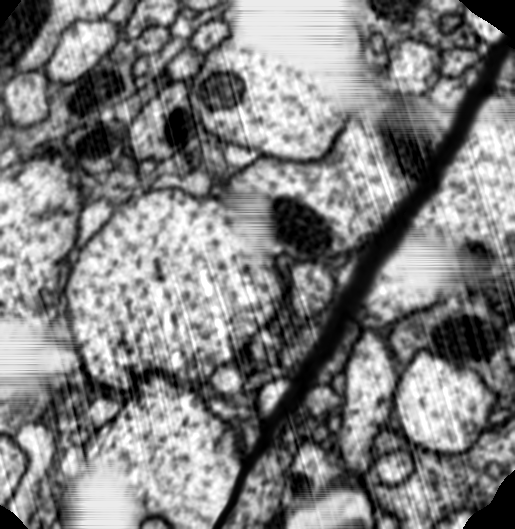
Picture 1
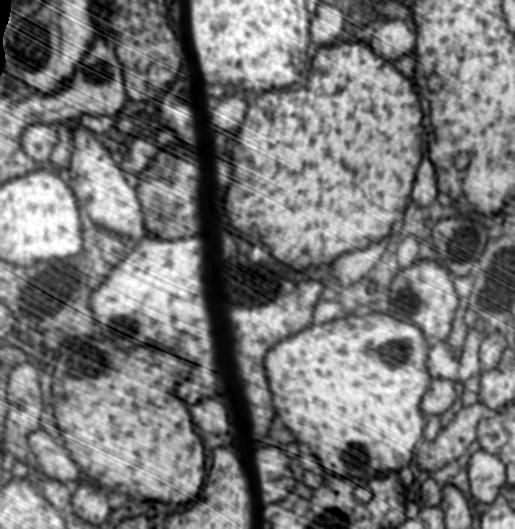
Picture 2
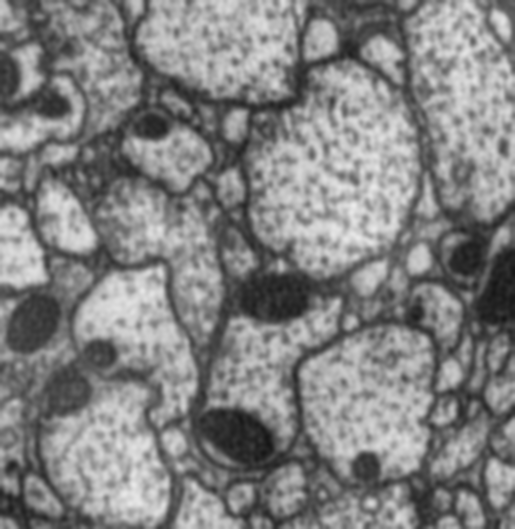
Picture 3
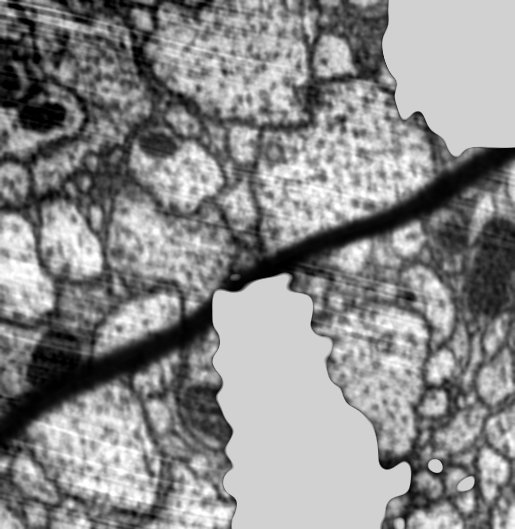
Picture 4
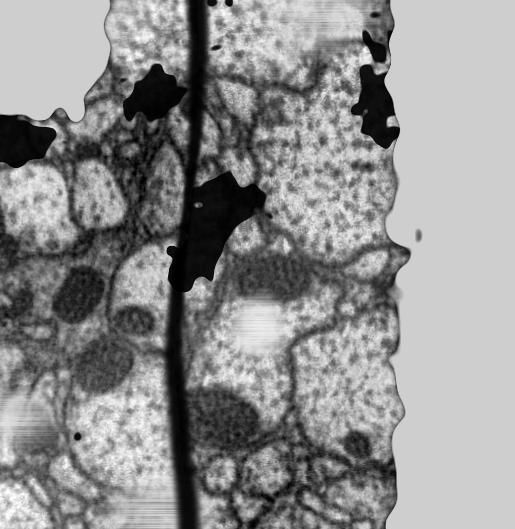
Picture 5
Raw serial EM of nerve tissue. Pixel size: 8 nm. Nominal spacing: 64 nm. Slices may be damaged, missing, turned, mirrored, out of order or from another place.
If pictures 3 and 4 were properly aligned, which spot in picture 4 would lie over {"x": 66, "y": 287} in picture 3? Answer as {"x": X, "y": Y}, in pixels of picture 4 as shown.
{"x": 83, "y": 320}

